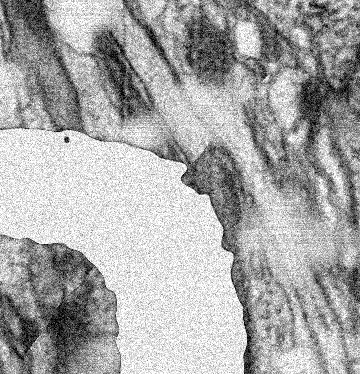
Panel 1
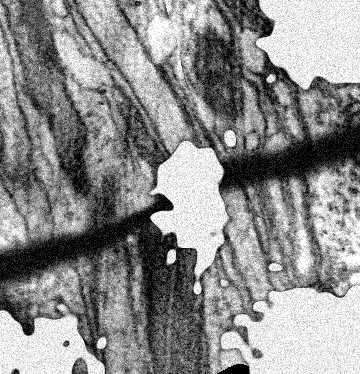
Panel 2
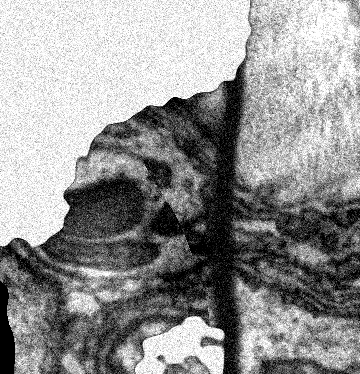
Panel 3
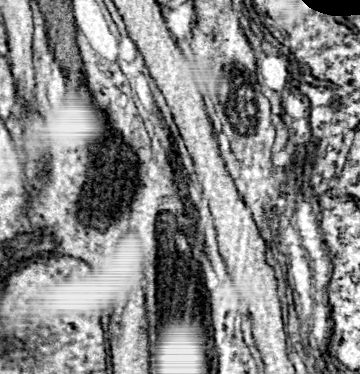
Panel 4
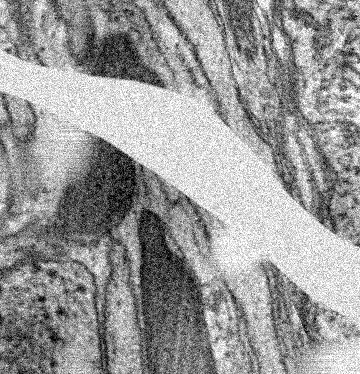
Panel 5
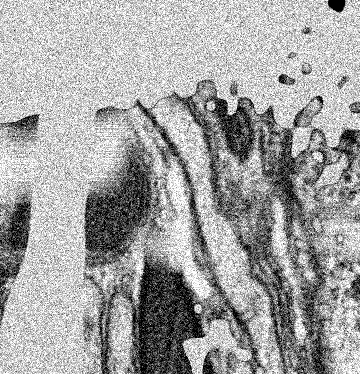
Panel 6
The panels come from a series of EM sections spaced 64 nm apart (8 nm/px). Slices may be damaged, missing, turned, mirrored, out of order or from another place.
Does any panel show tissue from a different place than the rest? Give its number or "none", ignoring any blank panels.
3

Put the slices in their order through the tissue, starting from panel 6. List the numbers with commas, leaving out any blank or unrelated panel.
6, 5, 4, 2, 1

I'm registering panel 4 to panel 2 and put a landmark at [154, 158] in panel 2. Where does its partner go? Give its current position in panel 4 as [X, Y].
[168, 145]

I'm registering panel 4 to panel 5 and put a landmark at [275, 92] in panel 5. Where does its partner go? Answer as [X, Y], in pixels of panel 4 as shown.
[278, 170]

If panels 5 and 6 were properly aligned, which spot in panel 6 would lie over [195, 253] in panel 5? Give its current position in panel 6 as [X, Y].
[192, 267]

